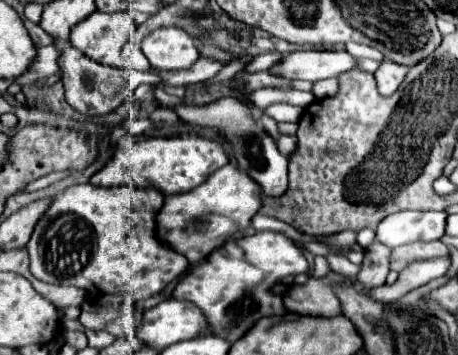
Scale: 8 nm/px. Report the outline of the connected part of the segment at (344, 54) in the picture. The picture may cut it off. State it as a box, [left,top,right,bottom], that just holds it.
[275,50,357,80]

